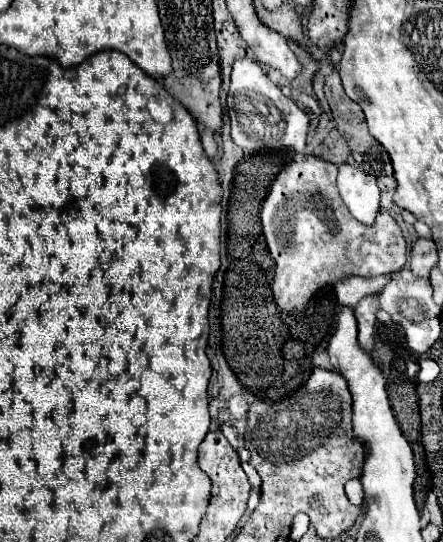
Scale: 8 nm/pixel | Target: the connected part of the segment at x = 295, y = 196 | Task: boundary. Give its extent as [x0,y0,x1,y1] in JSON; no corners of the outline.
[260,159,406,311]

